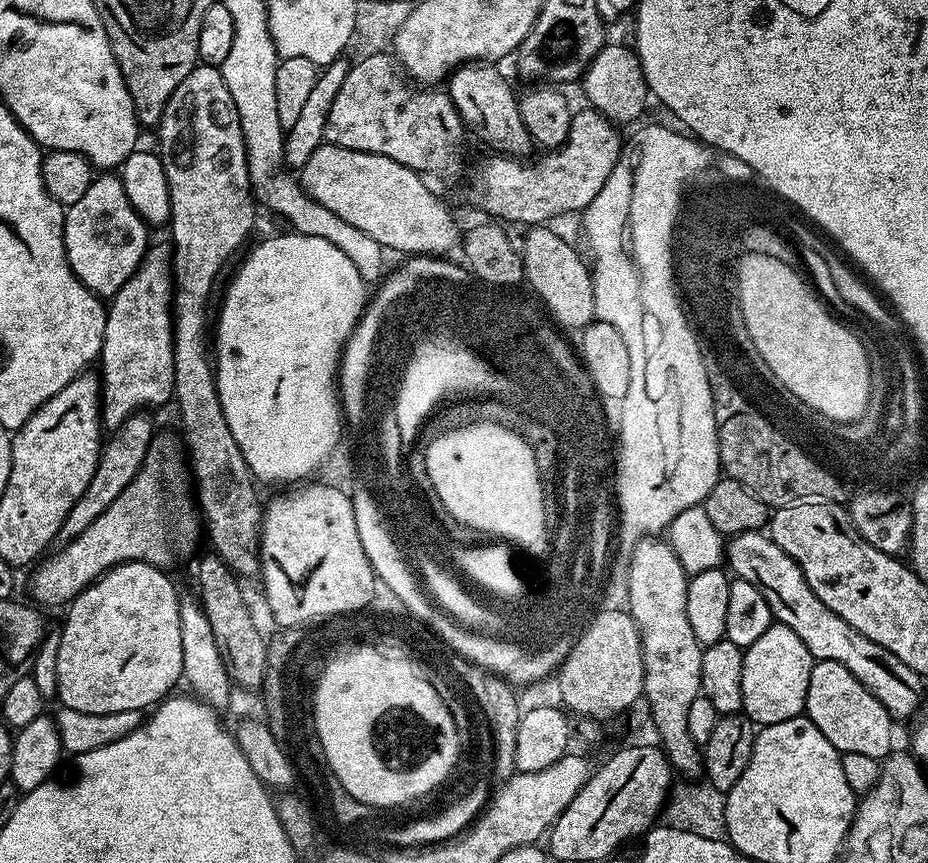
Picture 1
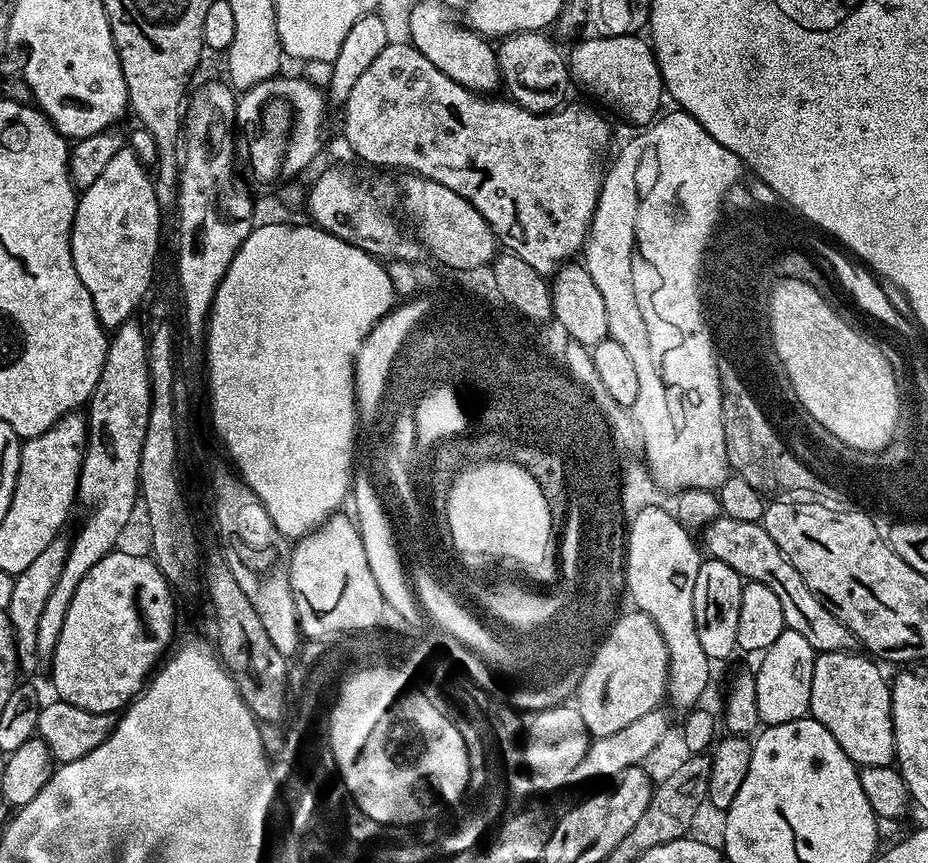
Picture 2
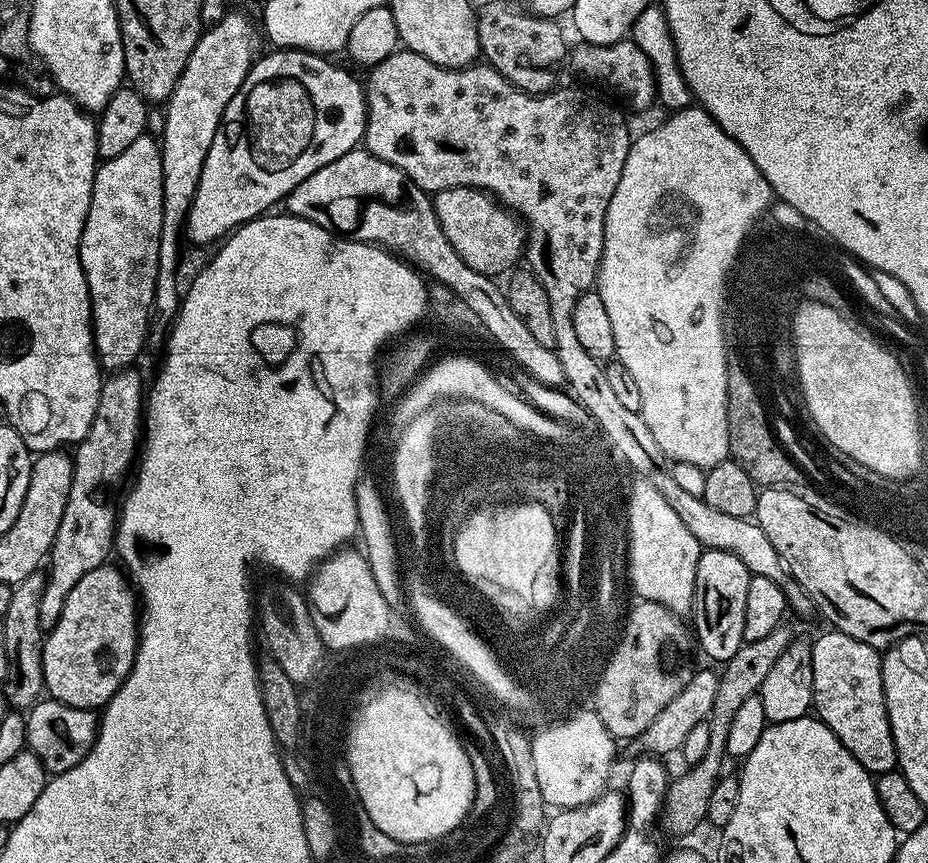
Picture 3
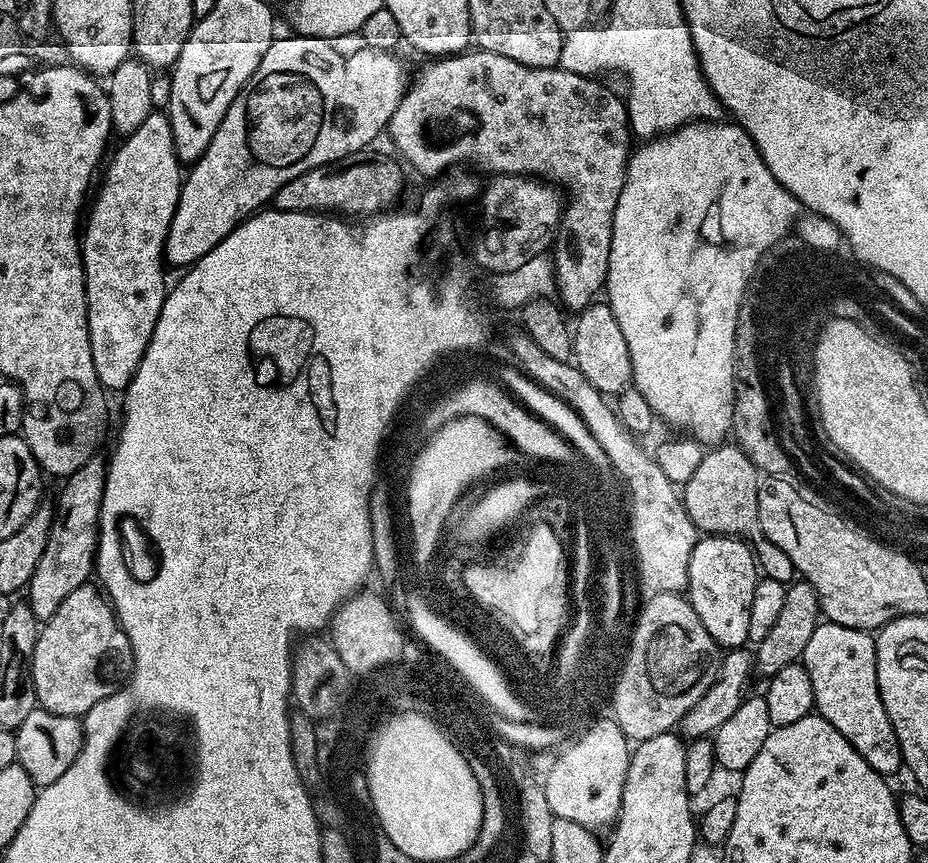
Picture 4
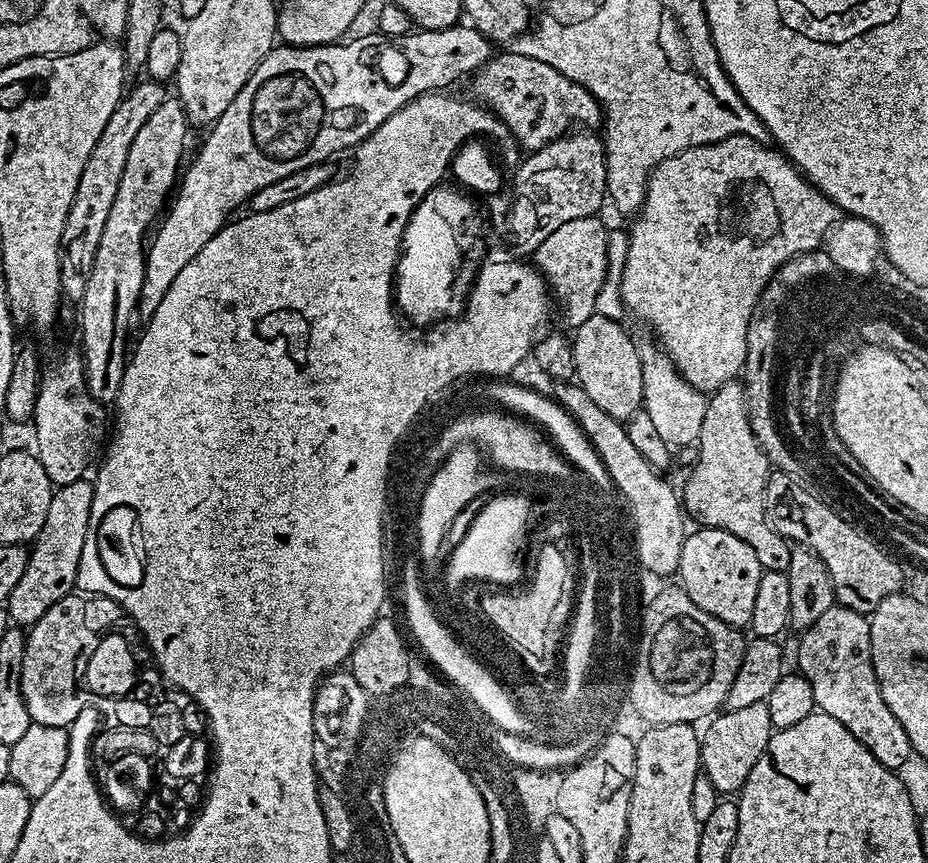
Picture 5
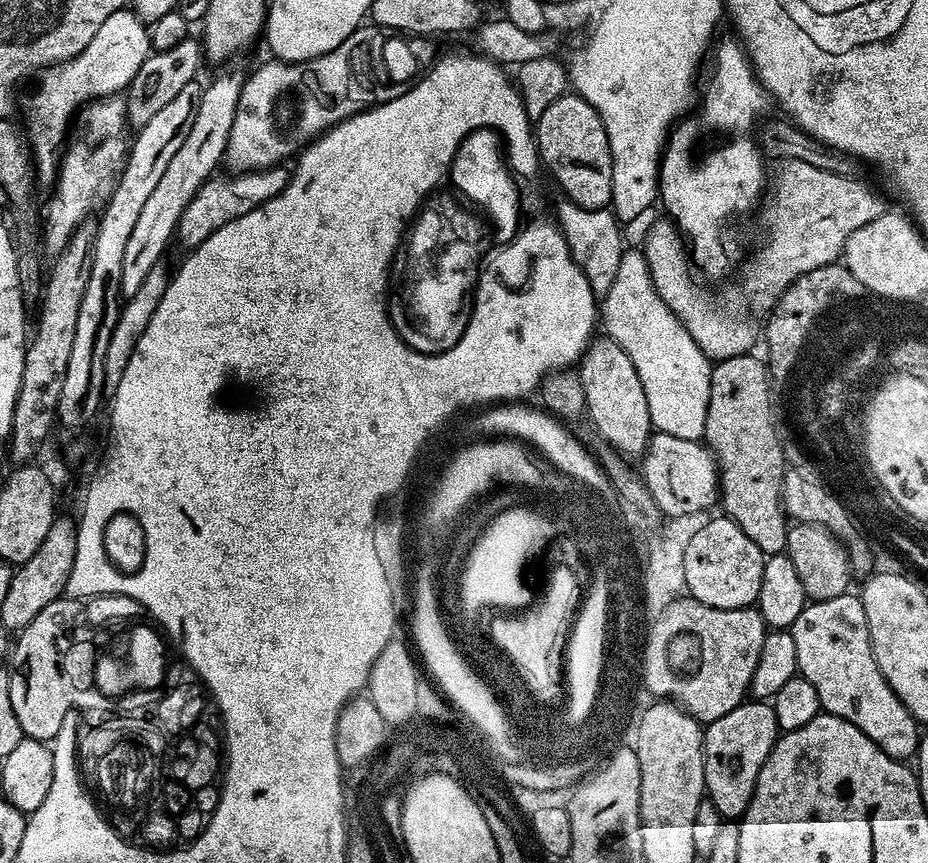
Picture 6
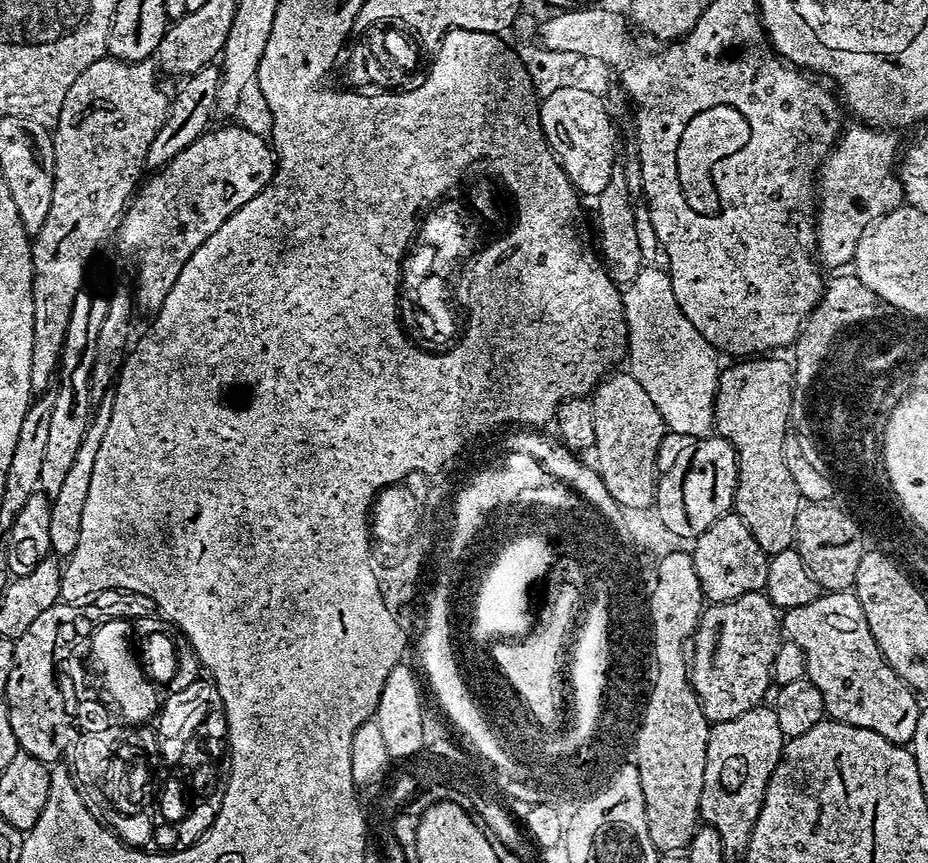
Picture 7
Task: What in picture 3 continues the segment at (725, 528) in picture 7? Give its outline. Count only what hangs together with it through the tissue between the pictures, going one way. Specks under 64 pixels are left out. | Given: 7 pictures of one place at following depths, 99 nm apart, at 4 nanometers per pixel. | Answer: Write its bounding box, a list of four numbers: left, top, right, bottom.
[694,548,753,662]

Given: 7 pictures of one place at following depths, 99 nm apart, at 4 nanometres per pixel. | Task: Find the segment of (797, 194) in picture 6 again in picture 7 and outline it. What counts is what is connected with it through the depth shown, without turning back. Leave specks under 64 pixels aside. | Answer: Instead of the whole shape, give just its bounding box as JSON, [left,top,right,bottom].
[815,122,905,270]

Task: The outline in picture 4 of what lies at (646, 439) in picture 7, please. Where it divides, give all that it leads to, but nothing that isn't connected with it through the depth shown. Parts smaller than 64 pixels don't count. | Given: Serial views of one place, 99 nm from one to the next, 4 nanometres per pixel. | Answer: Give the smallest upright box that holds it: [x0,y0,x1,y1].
[572,302,632,398]

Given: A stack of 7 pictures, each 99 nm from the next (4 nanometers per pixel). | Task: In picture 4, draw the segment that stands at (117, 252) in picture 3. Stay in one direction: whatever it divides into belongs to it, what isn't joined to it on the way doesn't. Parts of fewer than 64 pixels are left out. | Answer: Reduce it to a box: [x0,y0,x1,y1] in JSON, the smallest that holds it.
[82,111,182,390]

